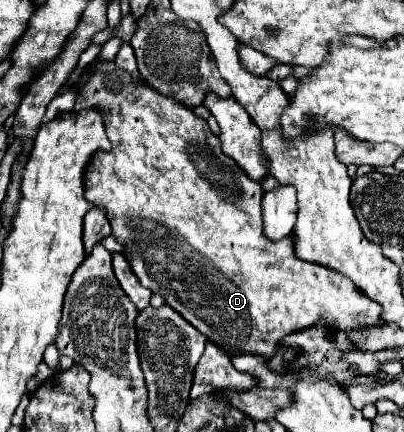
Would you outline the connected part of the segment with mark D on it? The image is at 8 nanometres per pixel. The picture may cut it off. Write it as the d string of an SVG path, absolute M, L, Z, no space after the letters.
M94 60L94 62L90 62L90 66L92 66L92 70L78 84L78 98L74 102L74 108L76 108L76 112L84 106L92 108L92 104L96 104L96 108L108 108L108 120L104 120L104 124L106 124L106 132L108 132L108 140L112 142L112 148L108 152L96 152L96 156L92 156L92 164L88 166L88 172L84 172L84 194L90 204L94 204L96 208L106 212L108 222L112 226L112 236L124 246L126 260L130 262L134 274L146 288L150 288L154 294L158 292L170 308L174 308L184 320L188 320L194 328L198 328L212 344L216 344L216 346L220 346L220 350L228 352L228 356L236 356L236 354L244 352L244 354L260 354L264 358L272 358L278 352L280 340L284 336L288 336L296 330L308 328L322 320L328 326L338 330L336 348L340 352L352 352L354 346L346 338L344 330L364 328L364 326L382 326L380 304L376 304L374 300L368 300L348 278L344 278L338 272L332 272L330 268L324 268L320 264L296 260L292 238L272 242L264 236L262 216L260 216L260 202L262 202L264 190L258 182L250 180L246 176L246 172L242 168L238 168L230 156L226 156L220 150L220 140L210 132L206 120L198 118L192 112L192 108L186 108L184 104L180 104L176 100L168 100L166 96L160 96L160 92L156 92L148 84L132 84L132 78L128 76L128 72L120 72L120 68L116 68L116 62Z

